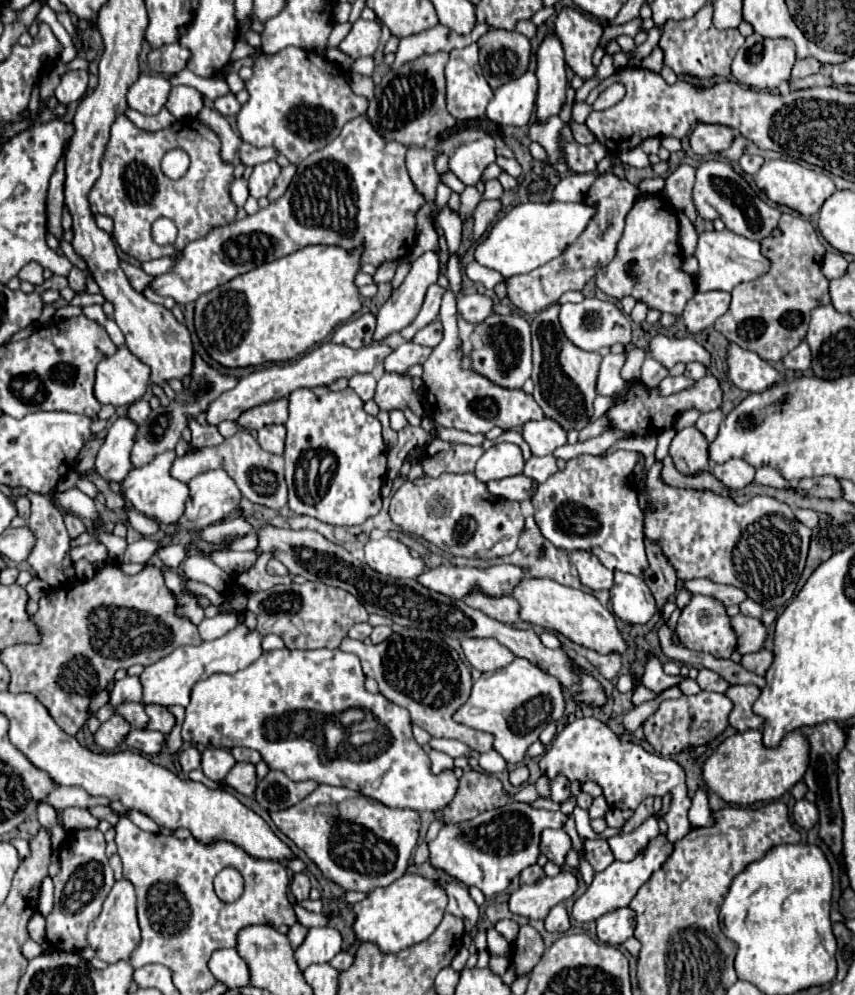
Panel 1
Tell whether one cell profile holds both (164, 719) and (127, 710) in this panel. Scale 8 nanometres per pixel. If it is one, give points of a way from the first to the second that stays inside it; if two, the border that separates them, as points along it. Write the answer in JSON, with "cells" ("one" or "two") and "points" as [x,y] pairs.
{"cells":"two","points":[[145,705],[145,711],[149,718],[148,729]]}

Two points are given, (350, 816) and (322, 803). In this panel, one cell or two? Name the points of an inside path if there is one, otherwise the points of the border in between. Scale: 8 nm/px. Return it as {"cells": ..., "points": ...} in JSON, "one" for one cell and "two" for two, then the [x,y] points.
{"cells":"one","points":[[335,813]]}

